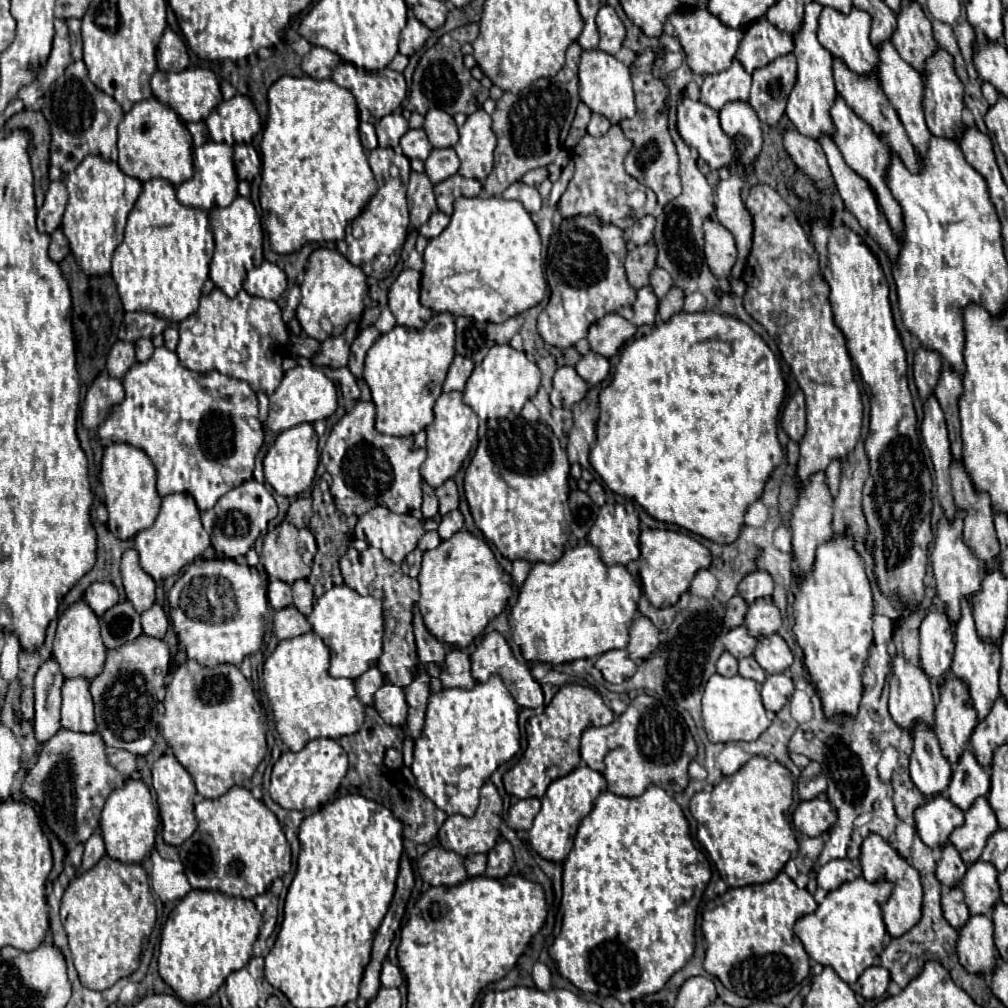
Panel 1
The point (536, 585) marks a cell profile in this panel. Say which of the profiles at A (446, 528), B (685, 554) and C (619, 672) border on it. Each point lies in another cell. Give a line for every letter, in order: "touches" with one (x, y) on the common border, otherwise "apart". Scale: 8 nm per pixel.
A: apart
B: touches (639, 583)
C: touches (609, 650)

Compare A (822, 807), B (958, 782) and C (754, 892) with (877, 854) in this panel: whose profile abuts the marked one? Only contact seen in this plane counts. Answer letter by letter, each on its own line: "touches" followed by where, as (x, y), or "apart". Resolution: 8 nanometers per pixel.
A: apart
B: apart
C: apart

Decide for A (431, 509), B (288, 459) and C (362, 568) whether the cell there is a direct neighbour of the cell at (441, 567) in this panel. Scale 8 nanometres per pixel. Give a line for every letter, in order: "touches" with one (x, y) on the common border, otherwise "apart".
A: apart
B: apart
C: touches (418, 589)

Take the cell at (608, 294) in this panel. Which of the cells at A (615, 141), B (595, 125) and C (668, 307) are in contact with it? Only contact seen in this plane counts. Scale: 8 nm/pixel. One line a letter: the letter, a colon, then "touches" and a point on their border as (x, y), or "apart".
A: touches (597, 217)
B: apart
C: apart

